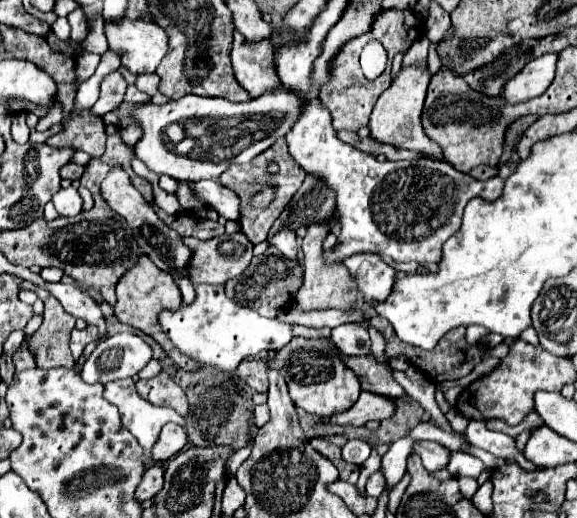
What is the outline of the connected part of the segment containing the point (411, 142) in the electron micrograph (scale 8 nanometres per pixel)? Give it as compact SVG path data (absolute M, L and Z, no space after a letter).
M407 67L407 69L399 71L399 75L393 79L391 87L387 91L383 91L381 97L377 99L373 113L371 113L369 129L371 129L371 137L375 137L381 143L391 143L395 147L423 151L423 153L429 153L435 159L443 161L441 147L423 133L423 125L421 125L421 111L423 111L427 85L429 85L427 71L421 71L417 67Z

